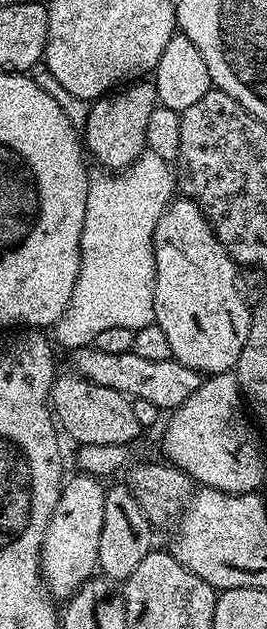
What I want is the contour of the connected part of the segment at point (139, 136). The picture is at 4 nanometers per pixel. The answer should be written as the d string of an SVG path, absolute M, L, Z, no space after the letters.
M132 82L123 90L113 91L99 100L91 101L88 117L82 129L82 144L87 155L91 159L93 156L104 170L127 168L145 151L146 122L156 107L156 86L152 82Z

